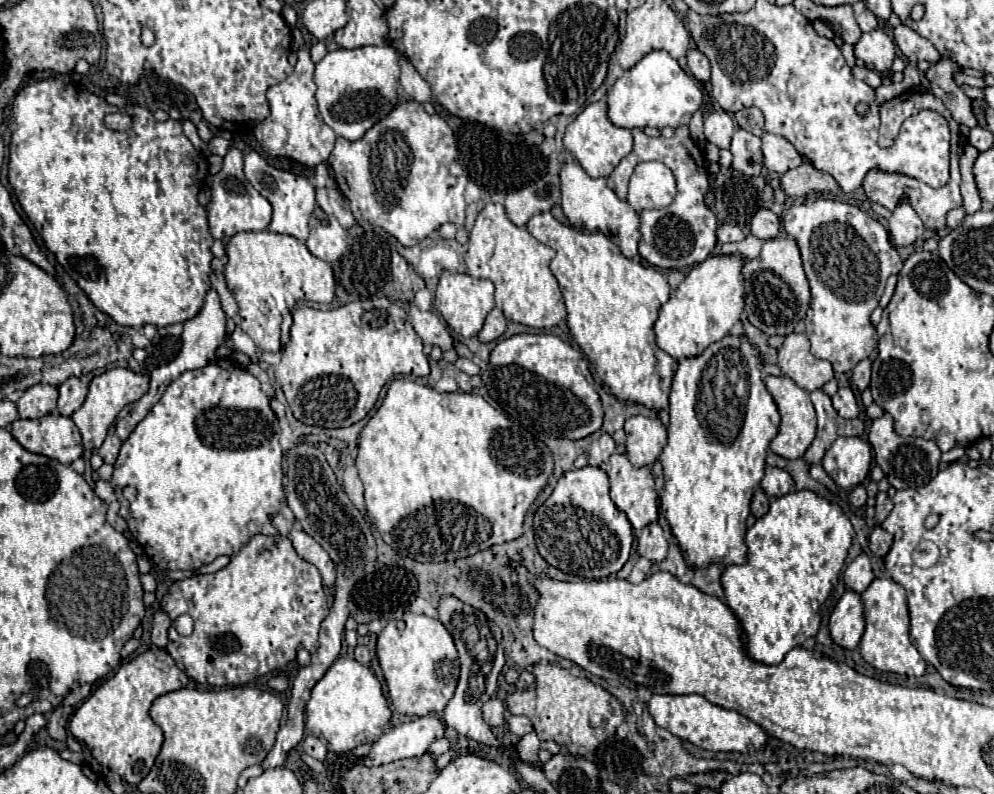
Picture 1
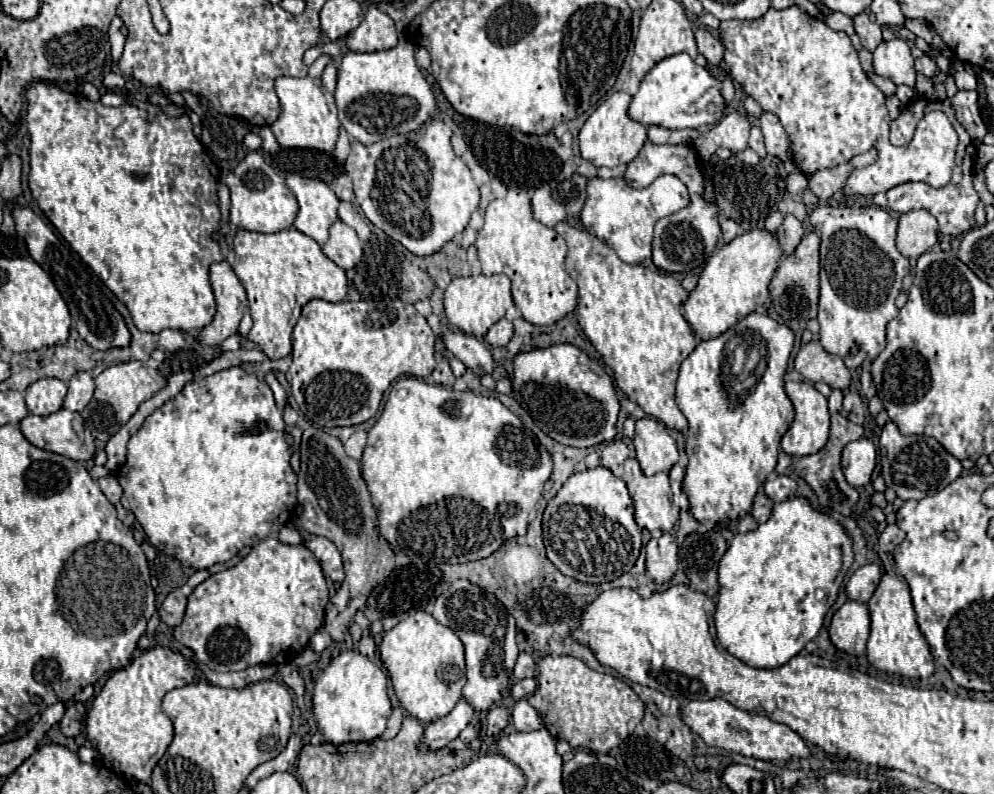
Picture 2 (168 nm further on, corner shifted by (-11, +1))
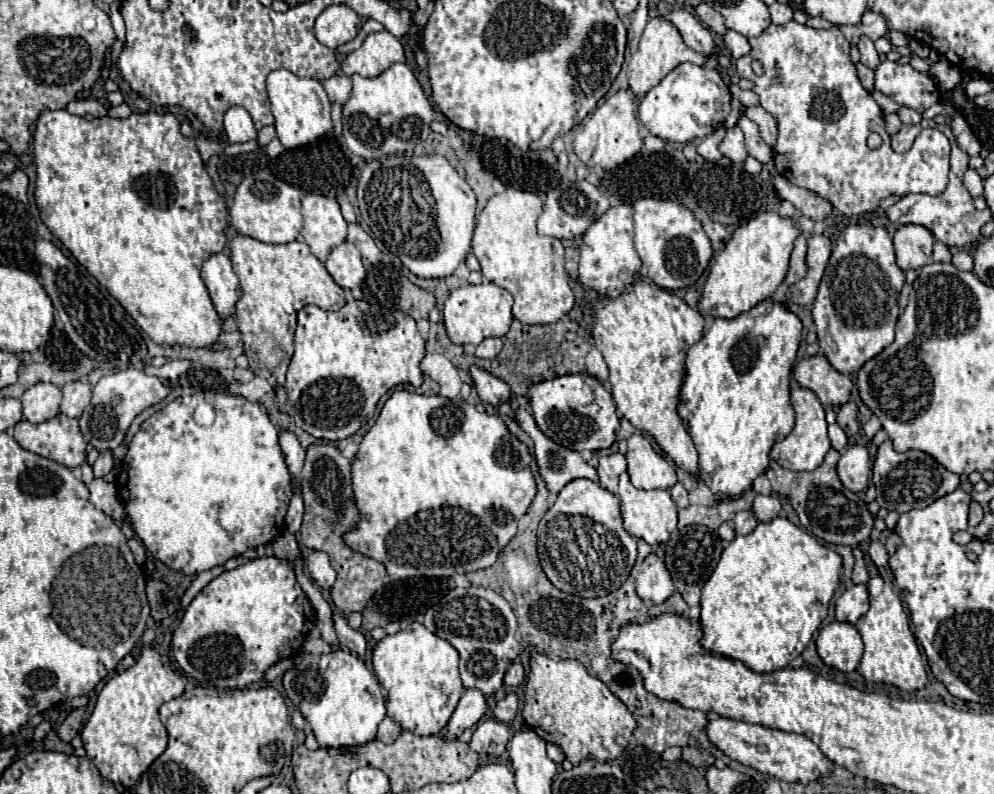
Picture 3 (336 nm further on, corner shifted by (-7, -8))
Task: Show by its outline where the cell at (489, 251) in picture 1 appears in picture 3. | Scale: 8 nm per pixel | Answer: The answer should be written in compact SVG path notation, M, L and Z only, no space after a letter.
M505 189L487 201L473 233L473 255L479 259L483 275L513 295L513 315L523 325L555 323L567 315L575 303L563 267L563 243L537 233L541 209L543 201L535 193Z

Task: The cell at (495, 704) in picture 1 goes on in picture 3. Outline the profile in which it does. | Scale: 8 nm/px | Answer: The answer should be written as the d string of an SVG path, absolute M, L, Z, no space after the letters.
M487 719L477 725L471 739L471 749L477 753L487 753L491 757L501 757L509 741L509 727L497 719Z

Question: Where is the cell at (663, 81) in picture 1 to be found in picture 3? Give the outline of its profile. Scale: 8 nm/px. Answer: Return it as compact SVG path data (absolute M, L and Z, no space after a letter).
M681 63L643 97L639 103L639 119L659 139L685 145L689 141L703 139L721 127L723 119L729 113L729 101L729 87L723 83L717 69Z

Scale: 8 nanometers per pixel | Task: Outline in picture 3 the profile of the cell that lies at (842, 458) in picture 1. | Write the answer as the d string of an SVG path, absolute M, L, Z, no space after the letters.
M853 445L841 453L841 459L837 463L837 475L849 491L859 493L867 489L871 467L873 463L869 459L867 449L861 445Z

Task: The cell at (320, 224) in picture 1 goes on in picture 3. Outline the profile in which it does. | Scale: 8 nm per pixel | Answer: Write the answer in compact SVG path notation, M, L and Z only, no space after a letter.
M349 241L335 247L325 261L325 267L333 281L343 289L355 289L365 279L365 269L361 263L361 253Z

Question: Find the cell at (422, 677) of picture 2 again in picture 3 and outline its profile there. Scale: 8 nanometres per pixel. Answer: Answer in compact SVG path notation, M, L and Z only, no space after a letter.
M411 623L395 635L383 637L373 649L373 669L379 683L387 691L387 717L391 717L401 729L411 731L415 735L439 735L451 717L449 697L453 689L461 683L459 679L459 653L445 639L427 631L421 623Z

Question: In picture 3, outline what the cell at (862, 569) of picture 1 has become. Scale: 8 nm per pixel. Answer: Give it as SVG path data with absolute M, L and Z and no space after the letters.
M851 585L843 591L843 595L835 603L835 617L837 621L845 621L855 625L857 619L867 613L869 609L869 597L865 585Z

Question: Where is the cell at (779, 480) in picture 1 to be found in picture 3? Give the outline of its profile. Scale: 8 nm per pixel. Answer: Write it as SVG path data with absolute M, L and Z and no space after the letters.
M757 495L753 501L753 513L757 521L771 521L781 511L781 503L773 495Z

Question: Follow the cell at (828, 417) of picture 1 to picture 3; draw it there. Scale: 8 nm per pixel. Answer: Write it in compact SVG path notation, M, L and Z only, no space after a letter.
M831 449L825 455L825 461L819 469L815 471L791 471L791 469L771 469L769 471L769 481L773 485L773 491L779 495L785 495L797 513L801 527L813 535L815 539L821 539L827 545L847 545L847 547L859 547L863 545L871 531L873 531L873 521L875 515L867 509L867 503L859 499L857 493L845 489L837 477L837 461L839 453Z

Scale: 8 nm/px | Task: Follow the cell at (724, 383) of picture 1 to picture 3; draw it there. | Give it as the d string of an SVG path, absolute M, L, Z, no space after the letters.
M765 299L753 309L733 317L717 317L711 329L687 351L687 373L681 389L679 415L687 421L689 435L699 453L701 481L721 497L739 497L753 485L753 479L767 471L769 451L777 439L793 429L793 407L789 399L791 369L801 343L803 325L783 303Z

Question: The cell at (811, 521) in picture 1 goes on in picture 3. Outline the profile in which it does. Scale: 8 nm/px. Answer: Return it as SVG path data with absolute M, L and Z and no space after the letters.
M775 517L769 523L759 523L749 535L735 537L721 553L721 559L701 589L701 645L703 649L743 661L755 673L769 673L785 669L789 661L801 655L813 633L827 615L829 601L839 585L841 557L819 543L815 537L795 527L785 517Z

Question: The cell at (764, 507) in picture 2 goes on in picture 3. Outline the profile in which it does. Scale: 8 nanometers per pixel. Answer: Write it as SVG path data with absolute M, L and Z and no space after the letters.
M739 511L733 519L733 531L737 535L749 535L757 525L757 519L753 515L753 511Z

